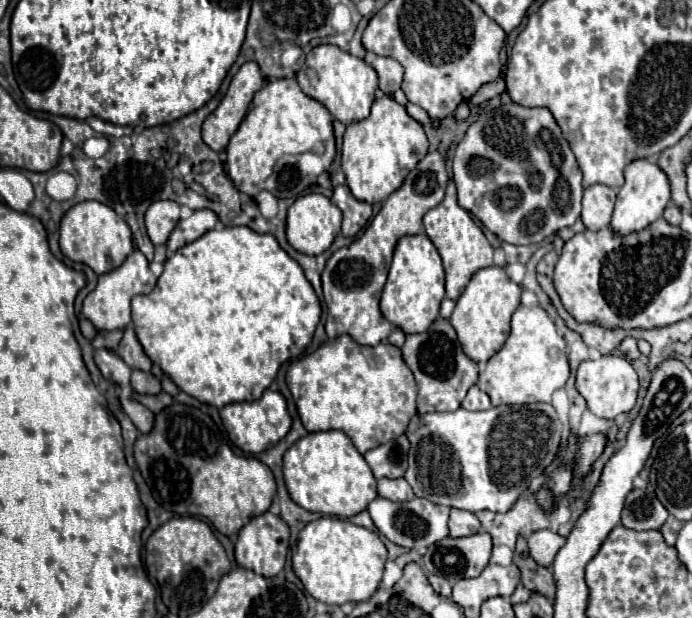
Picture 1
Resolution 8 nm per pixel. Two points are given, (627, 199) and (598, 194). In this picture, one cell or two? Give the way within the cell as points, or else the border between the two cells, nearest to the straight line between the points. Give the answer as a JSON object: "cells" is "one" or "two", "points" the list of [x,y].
{"cells":"two","points":[[609,227],[610,220],[612,219],[612,214],[615,208],[615,203],[617,200],[618,190]]}

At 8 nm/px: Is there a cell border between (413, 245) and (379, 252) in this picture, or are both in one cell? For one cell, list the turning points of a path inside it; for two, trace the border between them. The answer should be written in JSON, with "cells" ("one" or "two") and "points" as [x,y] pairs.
{"cells":"two","points":[[393,327],[393,324],[384,318],[379,303],[387,282],[394,248],[402,236],[424,232]]}

